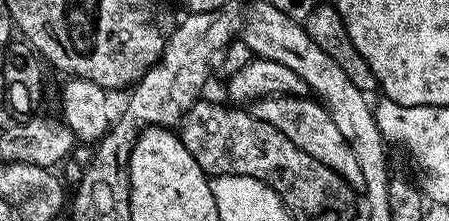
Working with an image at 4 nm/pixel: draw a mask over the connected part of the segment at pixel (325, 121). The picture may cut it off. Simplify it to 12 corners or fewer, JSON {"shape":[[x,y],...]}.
{"shape":[[262,97],[248,111],[362,187],[363,172],[325,105]]}

